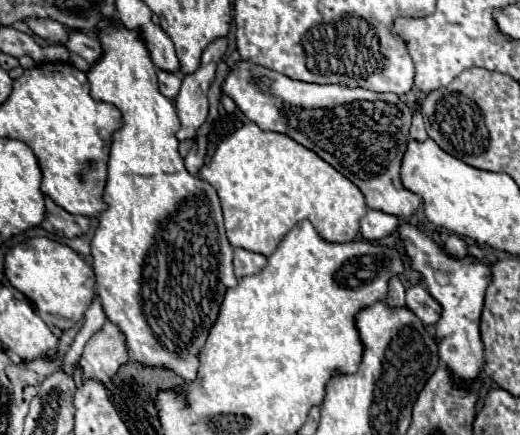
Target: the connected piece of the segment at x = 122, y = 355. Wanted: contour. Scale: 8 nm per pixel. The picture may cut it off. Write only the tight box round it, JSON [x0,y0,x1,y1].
[81,320,129,384]

